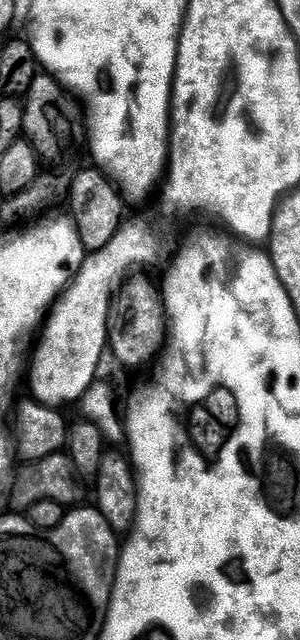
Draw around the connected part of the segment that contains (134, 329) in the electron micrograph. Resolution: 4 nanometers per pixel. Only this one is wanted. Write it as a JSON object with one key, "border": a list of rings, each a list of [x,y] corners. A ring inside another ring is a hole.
{"border":[[[143,275],[124,278],[121,286],[114,293],[107,317],[109,351],[127,367],[139,367],[147,363],[159,351],[159,345],[168,336],[165,320],[165,308],[161,291]]]}

